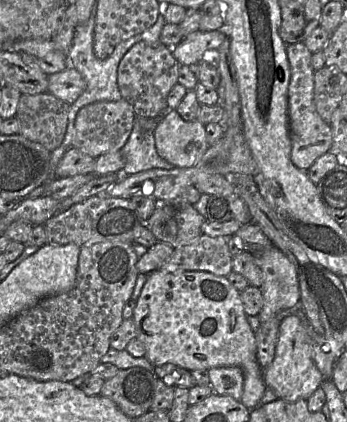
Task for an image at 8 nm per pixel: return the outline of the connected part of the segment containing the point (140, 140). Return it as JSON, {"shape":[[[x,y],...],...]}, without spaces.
{"shape":[[[137,116],[131,134],[121,149],[124,157],[123,176],[158,168],[170,170],[174,166],[161,158],[155,147],[153,131],[144,130],[138,122]]]}

